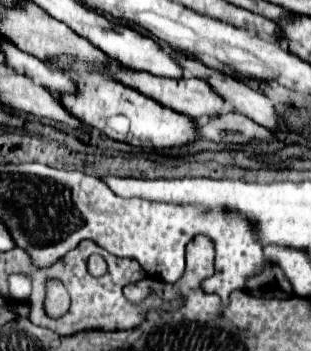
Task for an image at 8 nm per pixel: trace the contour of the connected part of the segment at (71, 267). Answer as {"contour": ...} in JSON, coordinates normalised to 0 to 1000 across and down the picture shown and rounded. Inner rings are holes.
{"contour":[[[260,687],[248,698],[248,709],[215,721],[196,744],[183,744],[183,755],[164,755],[158,766],[132,766],[132,778],[106,778],[106,835],[100,835],[93,858],[87,858],[87,869],[100,875],[93,909],[106,920],[119,920],[119,926],[170,937],[190,954],[235,954],[235,949],[254,949],[254,943],[273,943],[273,937],[338,937],[338,943],[428,937],[428,932],[441,932],[460,915],[460,903],[466,903],[466,892],[479,880],[492,880],[492,875],[498,880],[550,880],[550,875],[576,869],[576,863],[531,869],[524,858],[505,858],[505,846],[479,846],[453,869],[415,863],[395,846],[389,823],[408,806],[447,801],[460,789],[466,789],[466,778],[453,778],[453,761],[441,755],[441,744],[428,744],[428,738],[383,738],[383,732],[344,721],[338,709],[325,709],[318,698],[305,698],[299,687]],[[299,721],[325,726],[344,744],[344,778],[331,789],[299,789],[280,772],[280,744],[286,744],[286,732]],[[164,795],[196,801],[209,812],[215,835],[228,840],[228,875],[222,875],[222,886],[196,909],[164,909],[145,892],[145,875],[138,875],[138,858],[151,846],[151,801],[164,801]]]}

